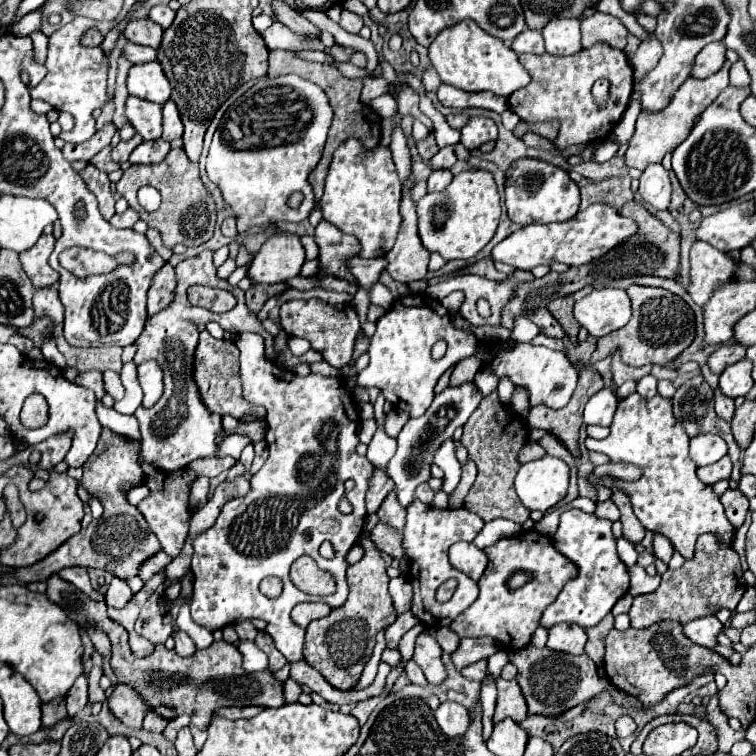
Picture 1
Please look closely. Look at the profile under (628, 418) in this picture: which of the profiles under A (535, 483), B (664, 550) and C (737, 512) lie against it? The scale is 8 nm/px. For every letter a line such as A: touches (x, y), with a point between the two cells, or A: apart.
A: apart
B: touches (667, 540)
C: touches (725, 513)

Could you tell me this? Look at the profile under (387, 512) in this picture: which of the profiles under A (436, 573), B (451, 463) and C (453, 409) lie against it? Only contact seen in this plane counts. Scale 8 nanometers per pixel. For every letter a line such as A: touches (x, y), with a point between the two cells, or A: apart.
A: touches (404, 519)
B: apart
C: touches (398, 500)

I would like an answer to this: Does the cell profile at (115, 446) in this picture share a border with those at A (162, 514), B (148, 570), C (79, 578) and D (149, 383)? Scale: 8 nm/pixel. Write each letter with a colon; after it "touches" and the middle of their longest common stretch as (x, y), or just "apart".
A: touches (149, 526)
B: touches (146, 561)
C: touches (71, 566)
D: apart

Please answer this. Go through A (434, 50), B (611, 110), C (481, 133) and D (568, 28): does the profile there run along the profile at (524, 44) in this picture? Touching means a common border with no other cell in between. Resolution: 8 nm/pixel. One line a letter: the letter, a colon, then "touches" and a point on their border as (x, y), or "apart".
A: touches (513, 49)
B: touches (531, 53)
C: apart
D: touches (543, 40)

